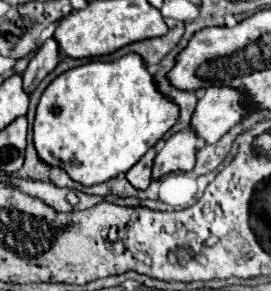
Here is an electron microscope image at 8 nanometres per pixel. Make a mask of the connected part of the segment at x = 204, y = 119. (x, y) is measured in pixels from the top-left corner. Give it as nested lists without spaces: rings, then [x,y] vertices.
[[[207,88],[197,100],[191,128],[205,144],[215,144],[243,118],[243,114],[245,106],[239,92],[233,88]]]

